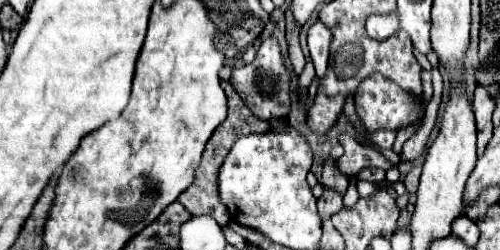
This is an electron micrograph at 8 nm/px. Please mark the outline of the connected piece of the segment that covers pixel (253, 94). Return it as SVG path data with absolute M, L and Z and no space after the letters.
M272 35L266 37L260 43L256 59L250 65L244 65L244 67L232 71L230 83L238 91L238 95L244 99L244 103L248 103L250 111L256 113L258 119L264 119L264 121L270 121L274 117L288 119L290 107L292 107L292 93L294 93L290 87L292 73L284 61L284 55L280 51L280 43L276 37L272 37Z

